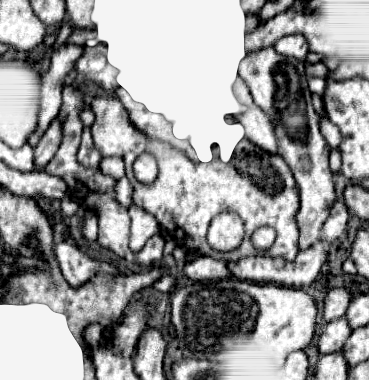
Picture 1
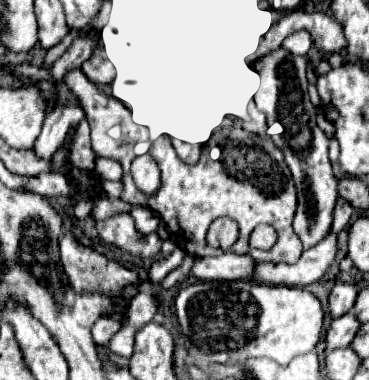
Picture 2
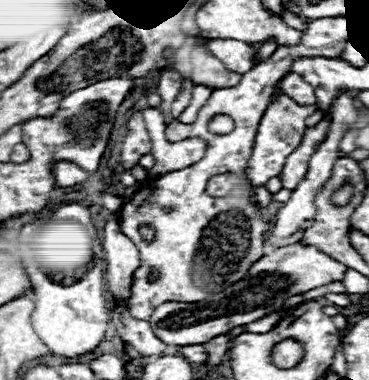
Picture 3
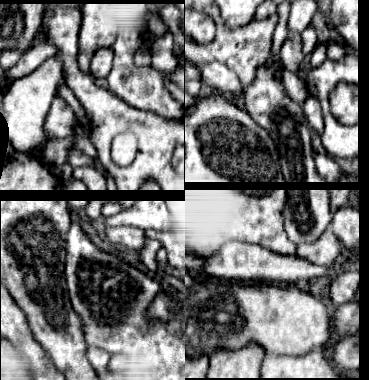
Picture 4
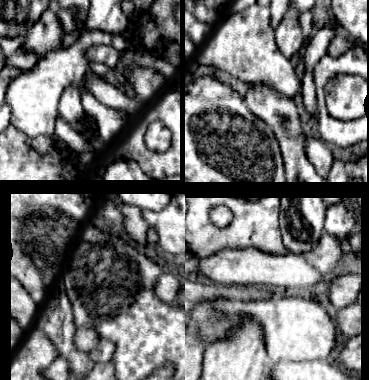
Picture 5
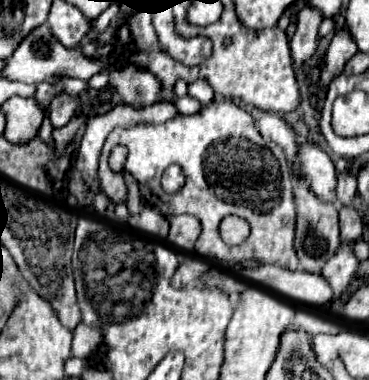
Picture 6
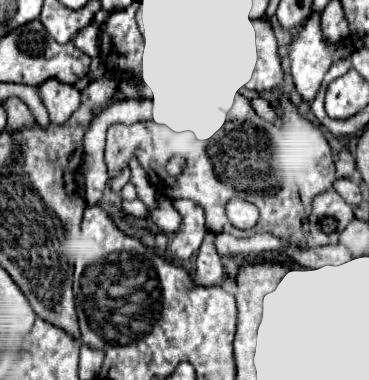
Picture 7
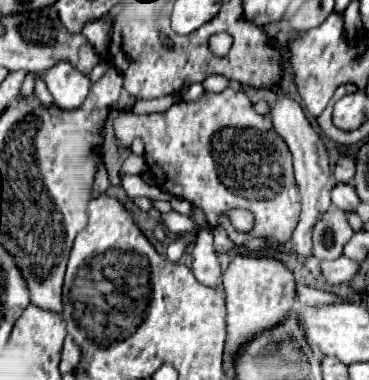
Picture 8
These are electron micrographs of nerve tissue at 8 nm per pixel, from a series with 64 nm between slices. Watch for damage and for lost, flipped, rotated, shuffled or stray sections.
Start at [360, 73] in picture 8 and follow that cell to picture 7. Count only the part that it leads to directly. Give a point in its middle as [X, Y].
[311, 56]

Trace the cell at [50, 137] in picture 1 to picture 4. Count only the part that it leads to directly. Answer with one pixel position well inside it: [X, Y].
[60, 121]

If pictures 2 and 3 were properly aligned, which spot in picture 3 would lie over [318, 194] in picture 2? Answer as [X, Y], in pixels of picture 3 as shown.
[202, 322]

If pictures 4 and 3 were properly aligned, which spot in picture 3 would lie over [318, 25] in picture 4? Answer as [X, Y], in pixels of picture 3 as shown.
[362, 308]

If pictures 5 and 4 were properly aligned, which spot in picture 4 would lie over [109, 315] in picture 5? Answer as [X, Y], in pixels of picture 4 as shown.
[115, 333]

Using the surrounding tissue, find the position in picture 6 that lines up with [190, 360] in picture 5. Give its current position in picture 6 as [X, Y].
[213, 344]

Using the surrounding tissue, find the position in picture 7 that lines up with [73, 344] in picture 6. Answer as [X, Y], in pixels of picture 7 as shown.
[83, 366]

